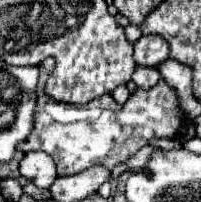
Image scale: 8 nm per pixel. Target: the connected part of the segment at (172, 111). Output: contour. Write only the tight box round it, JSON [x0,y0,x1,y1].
[16,58,182,176]

